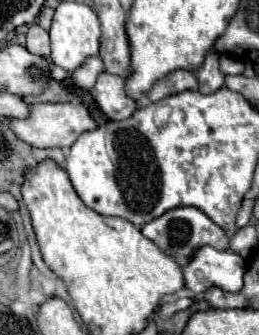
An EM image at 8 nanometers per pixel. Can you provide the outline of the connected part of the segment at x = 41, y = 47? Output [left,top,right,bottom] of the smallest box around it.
[26,25,50,57]

